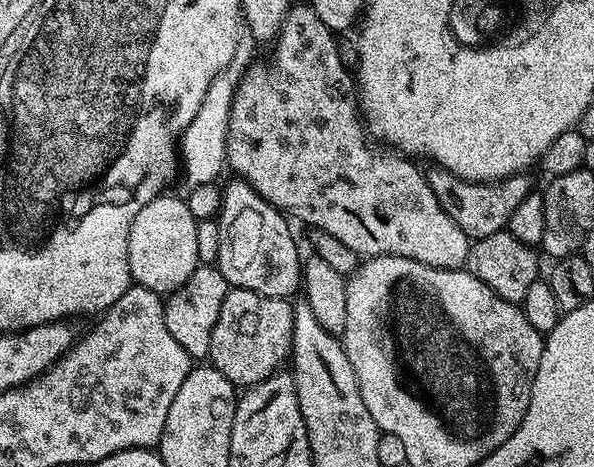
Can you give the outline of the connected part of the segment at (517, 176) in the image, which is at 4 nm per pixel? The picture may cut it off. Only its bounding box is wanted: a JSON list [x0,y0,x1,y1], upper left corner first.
[425,164,536,242]

